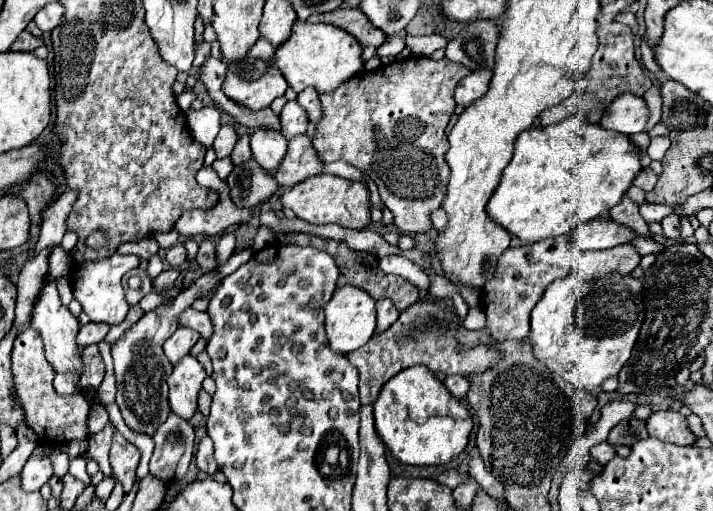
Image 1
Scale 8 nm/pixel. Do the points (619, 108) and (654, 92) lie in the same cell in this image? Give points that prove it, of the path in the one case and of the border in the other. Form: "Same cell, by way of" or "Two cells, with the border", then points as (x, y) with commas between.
Two cells, with the border (643, 98), (646, 102), (646, 105), (648, 106), (649, 111), (649, 119), (646, 128), (644, 129), (644, 132)

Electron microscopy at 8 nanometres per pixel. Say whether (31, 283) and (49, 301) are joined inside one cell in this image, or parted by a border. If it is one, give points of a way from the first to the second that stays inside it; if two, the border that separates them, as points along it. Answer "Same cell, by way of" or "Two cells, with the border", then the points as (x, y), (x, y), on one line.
Two cells, with the border (30, 326), (31, 312), (33, 312), (35, 300), (38, 300), (39, 296), (42, 295), (43, 280), (45, 280), (45, 278), (48, 276)

